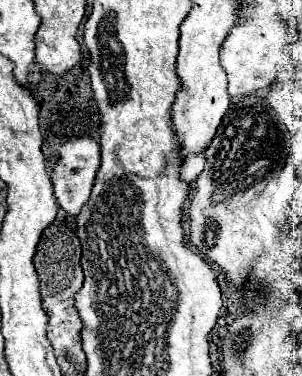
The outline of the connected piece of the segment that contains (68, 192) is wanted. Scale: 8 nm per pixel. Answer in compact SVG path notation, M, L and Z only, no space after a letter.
M92 137L70 139L62 145L58 165L52 173L52 183L54 183L54 195L58 199L58 205L68 215L78 215L84 203L90 199L90 191L92 191L98 167L100 167L100 147Z

